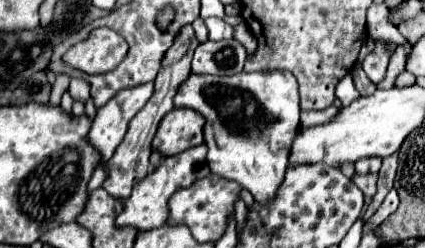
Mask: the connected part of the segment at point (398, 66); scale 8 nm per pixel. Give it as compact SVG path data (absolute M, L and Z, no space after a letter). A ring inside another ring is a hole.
M397 46L387 68L383 81L376 85L377 89L390 89L395 86L398 75L406 68L406 56L403 46Z

